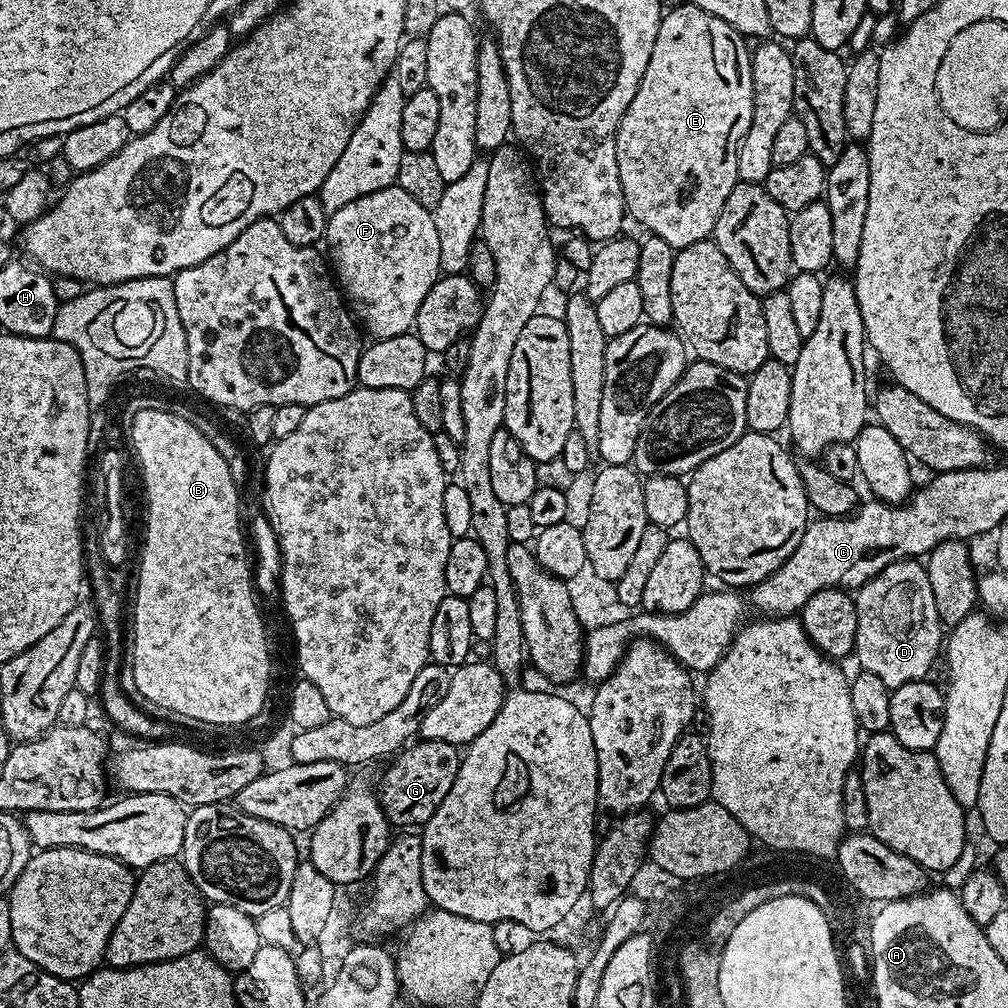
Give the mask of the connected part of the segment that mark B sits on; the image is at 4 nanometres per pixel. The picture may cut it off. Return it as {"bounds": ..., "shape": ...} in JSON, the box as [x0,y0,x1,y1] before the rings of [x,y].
{"bounds":[130,410,272,724],"shape":[[[142,410],[137,417],[134,418],[132,431],[130,433],[130,439],[132,439],[132,448],[136,451],[136,456],[140,459],[140,472],[144,475],[144,492],[148,495],[148,529],[144,532],[144,553],[140,556],[140,573],[136,576],[136,625],[131,625],[130,628],[130,640],[132,636],[132,652],[130,648],[130,668],[132,664],[132,680],[136,683],[136,688],[149,700],[152,704],[157,704],[160,708],[165,708],[168,712],[177,712],[180,716],[185,716],[188,720],[201,720],[204,724],[244,724],[247,720],[252,720],[260,711],[264,708],[264,703],[268,700],[268,675],[272,672],[272,660],[268,657],[268,636],[264,633],[264,620],[260,617],[260,608],[256,605],[256,598],[258,599],[257,589],[254,587],[254,568],[250,563],[248,565],[248,550],[250,554],[250,548],[247,544],[244,545],[244,532],[240,529],[240,492],[234,482],[234,478],[231,477],[231,472],[227,468],[226,462],[222,460],[221,454],[211,445],[211,442],[203,436],[202,431],[186,421],[184,418],[180,418],[177,414],[168,413],[166,410]]]}

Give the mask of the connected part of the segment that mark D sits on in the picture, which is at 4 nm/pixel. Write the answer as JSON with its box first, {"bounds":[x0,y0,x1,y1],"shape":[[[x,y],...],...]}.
{"bounds":[854,559,942,690],"shape":[[[919,559],[899,560],[864,583],[855,593],[858,634],[854,660],[863,671],[875,674],[891,690],[906,682],[923,680],[942,652],[942,623],[930,579]]]}

